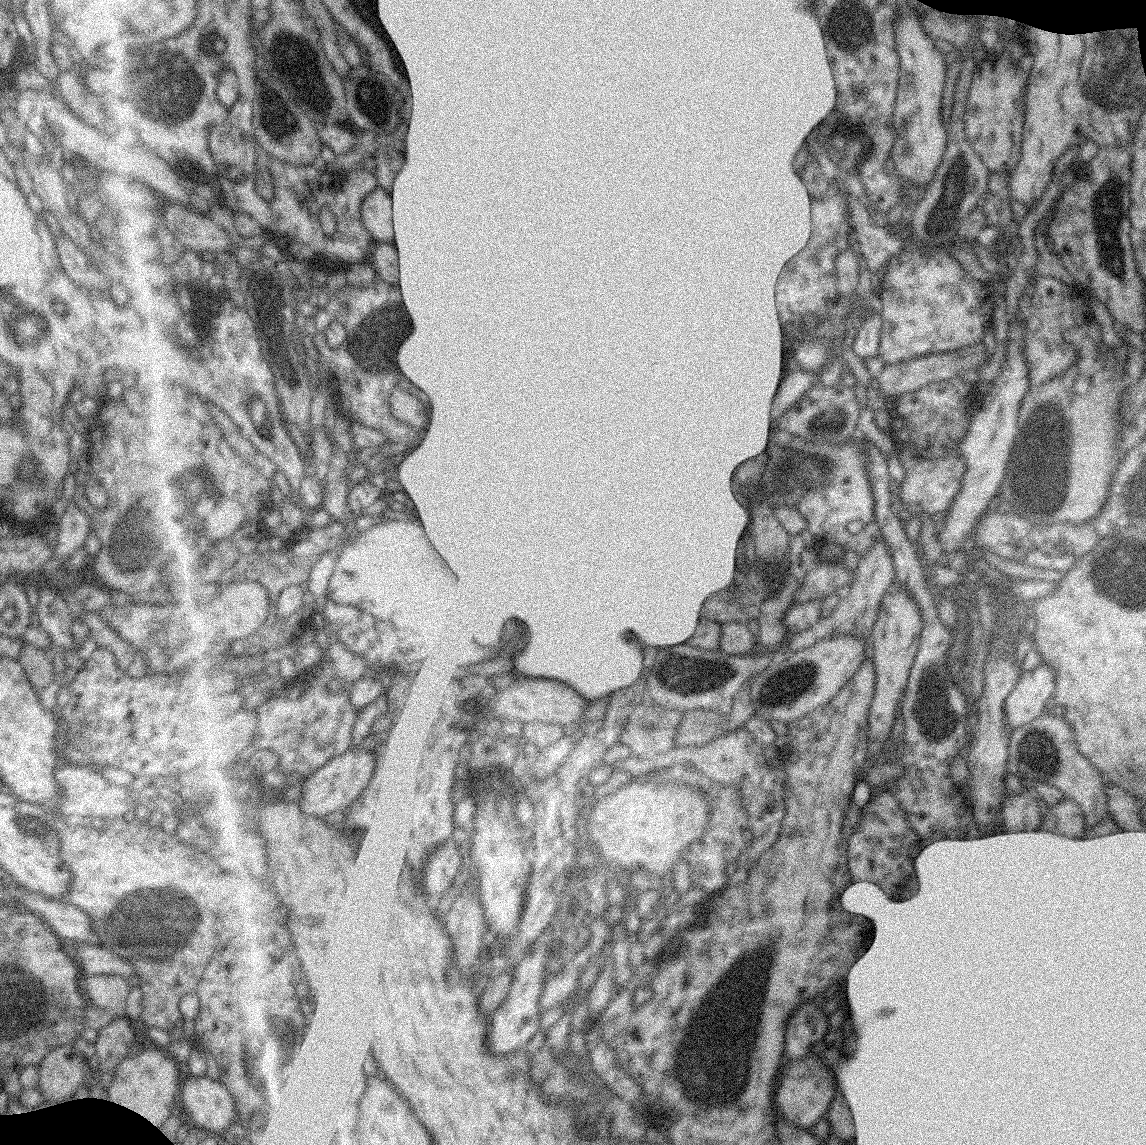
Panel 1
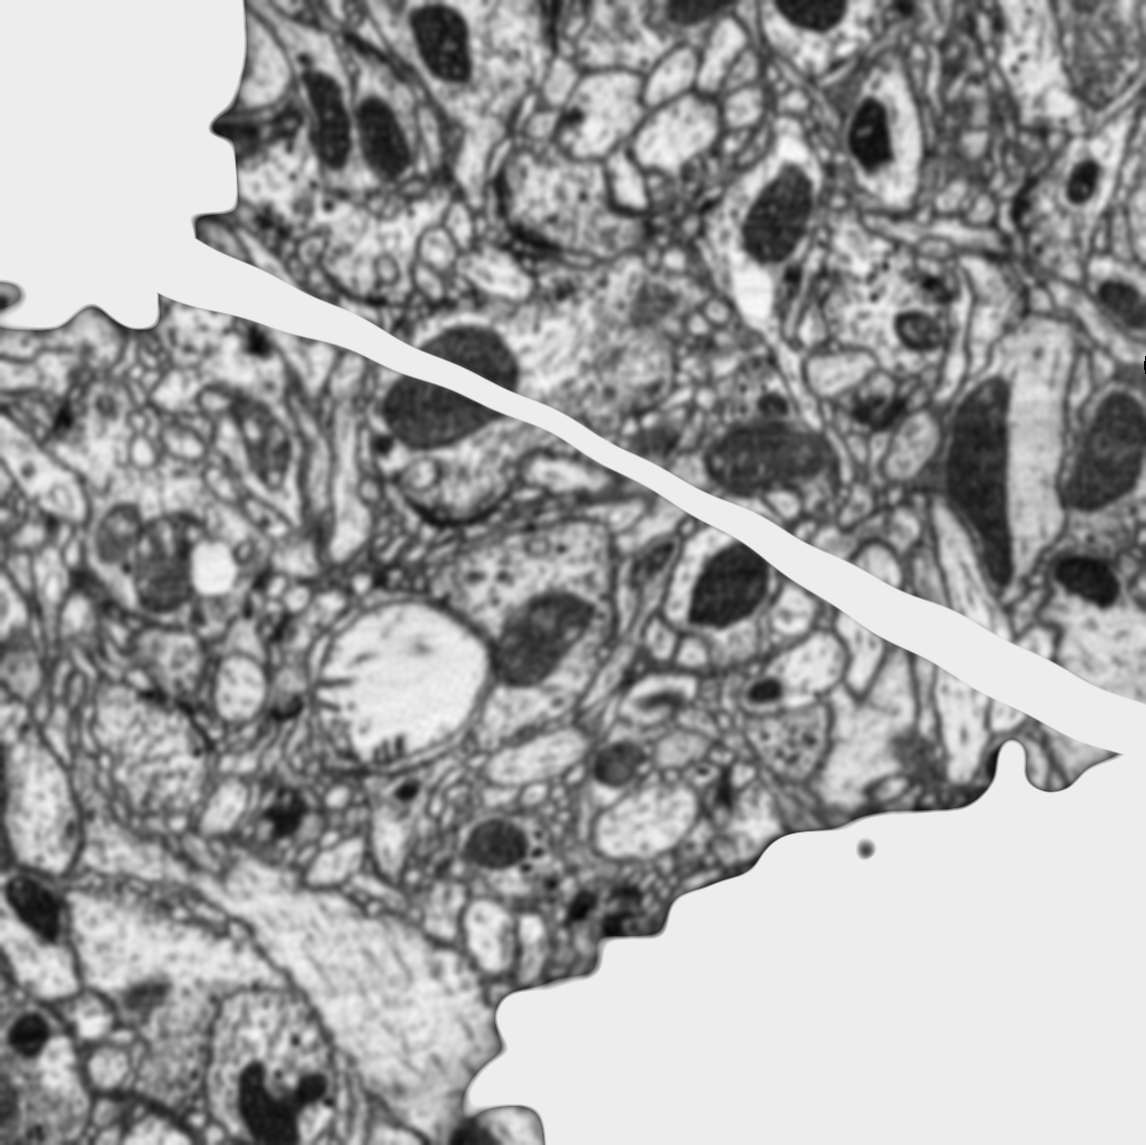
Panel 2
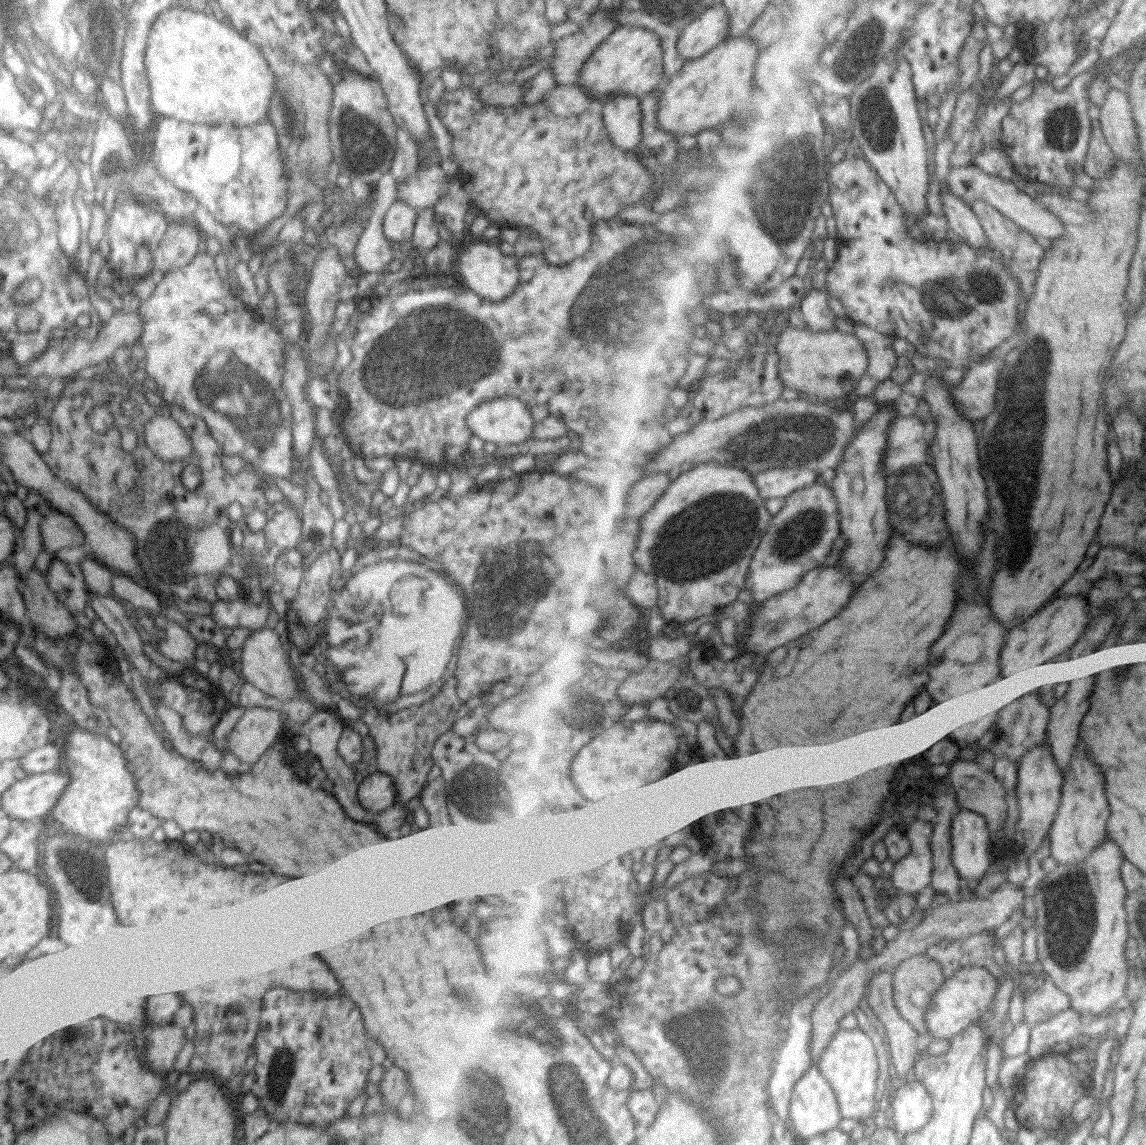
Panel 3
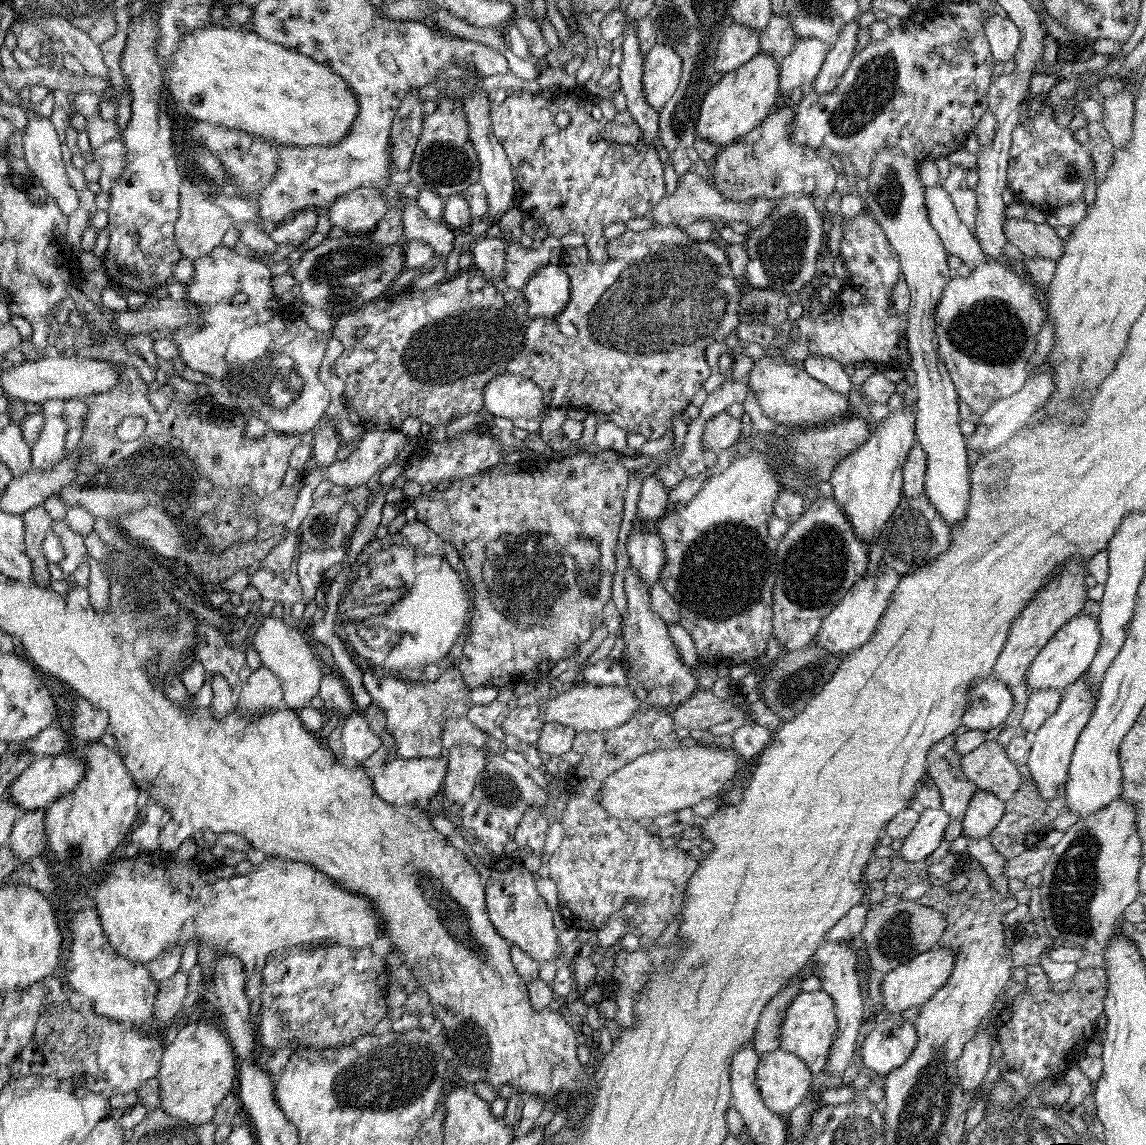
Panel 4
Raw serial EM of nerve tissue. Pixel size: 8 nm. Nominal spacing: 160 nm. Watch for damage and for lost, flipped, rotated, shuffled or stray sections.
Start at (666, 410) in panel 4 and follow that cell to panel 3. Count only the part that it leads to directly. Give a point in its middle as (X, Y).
(587, 338)

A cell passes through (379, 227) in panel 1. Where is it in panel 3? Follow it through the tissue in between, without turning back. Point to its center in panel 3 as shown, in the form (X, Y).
(399, 222)

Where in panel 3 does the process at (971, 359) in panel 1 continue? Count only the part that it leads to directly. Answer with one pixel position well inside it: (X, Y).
(827, 365)

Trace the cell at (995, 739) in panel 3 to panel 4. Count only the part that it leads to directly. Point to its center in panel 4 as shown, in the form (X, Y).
(1043, 704)

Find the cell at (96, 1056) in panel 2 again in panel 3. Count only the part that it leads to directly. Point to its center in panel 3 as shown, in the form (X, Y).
(165, 1043)

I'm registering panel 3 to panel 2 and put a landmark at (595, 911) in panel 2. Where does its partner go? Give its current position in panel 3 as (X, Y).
(597, 906)

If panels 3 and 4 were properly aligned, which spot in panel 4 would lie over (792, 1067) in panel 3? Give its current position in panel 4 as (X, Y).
(753, 1038)

